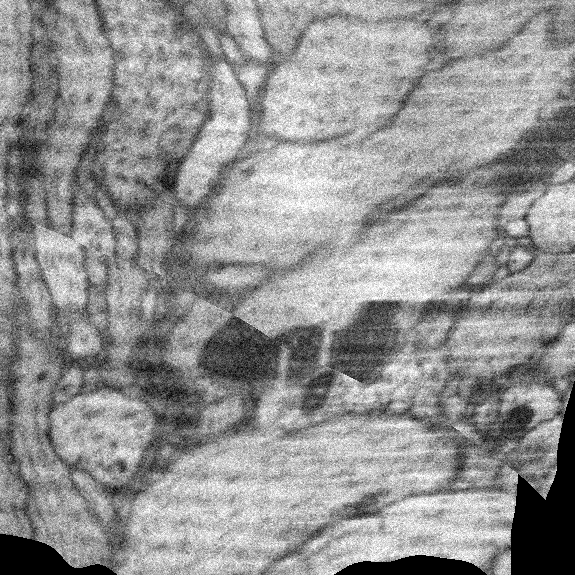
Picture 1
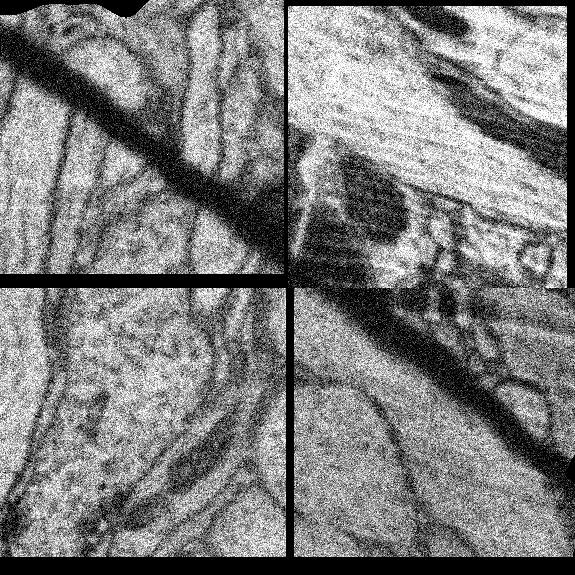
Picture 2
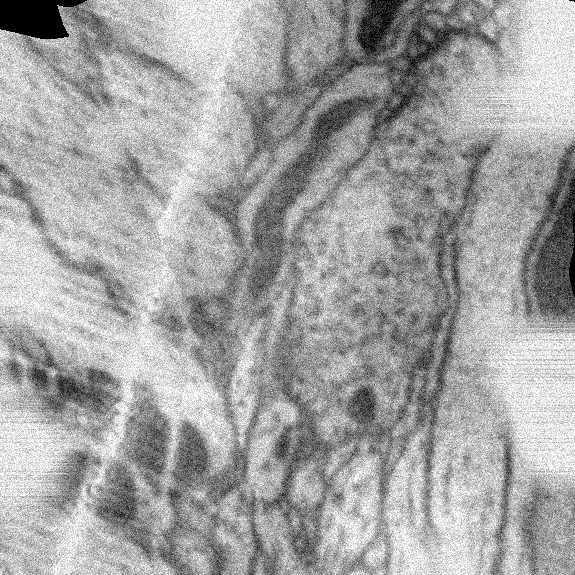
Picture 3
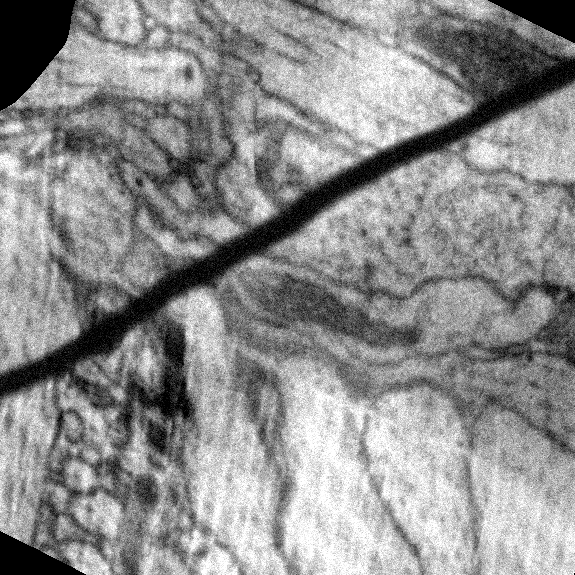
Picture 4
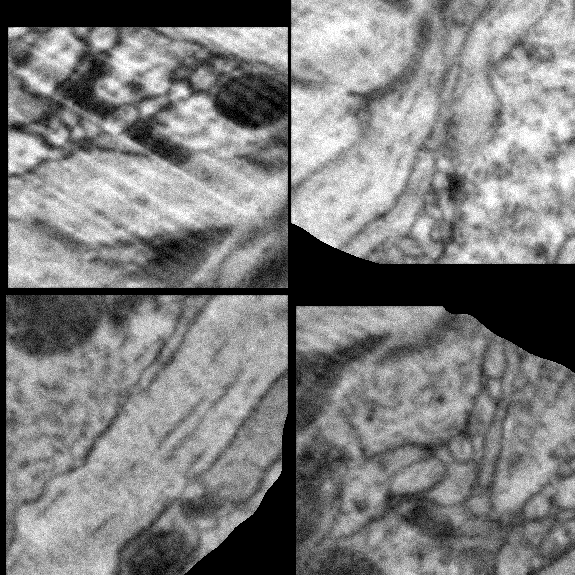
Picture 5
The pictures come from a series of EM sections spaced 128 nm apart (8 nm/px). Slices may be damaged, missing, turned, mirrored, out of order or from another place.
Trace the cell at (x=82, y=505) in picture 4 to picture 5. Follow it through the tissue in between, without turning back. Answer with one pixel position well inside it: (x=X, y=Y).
(x=54, y=53)

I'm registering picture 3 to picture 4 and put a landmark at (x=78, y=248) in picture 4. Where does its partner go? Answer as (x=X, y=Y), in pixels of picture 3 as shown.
(x=167, y=558)

